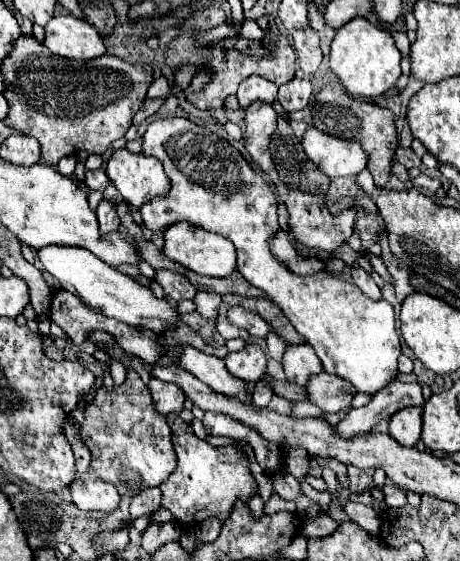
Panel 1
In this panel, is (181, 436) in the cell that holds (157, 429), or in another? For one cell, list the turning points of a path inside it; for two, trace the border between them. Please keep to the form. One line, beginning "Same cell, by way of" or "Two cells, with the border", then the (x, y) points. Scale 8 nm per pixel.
Two cells, with the border (159, 487), (169, 479), (178, 465), (178, 457), (171, 441), (171, 427)

